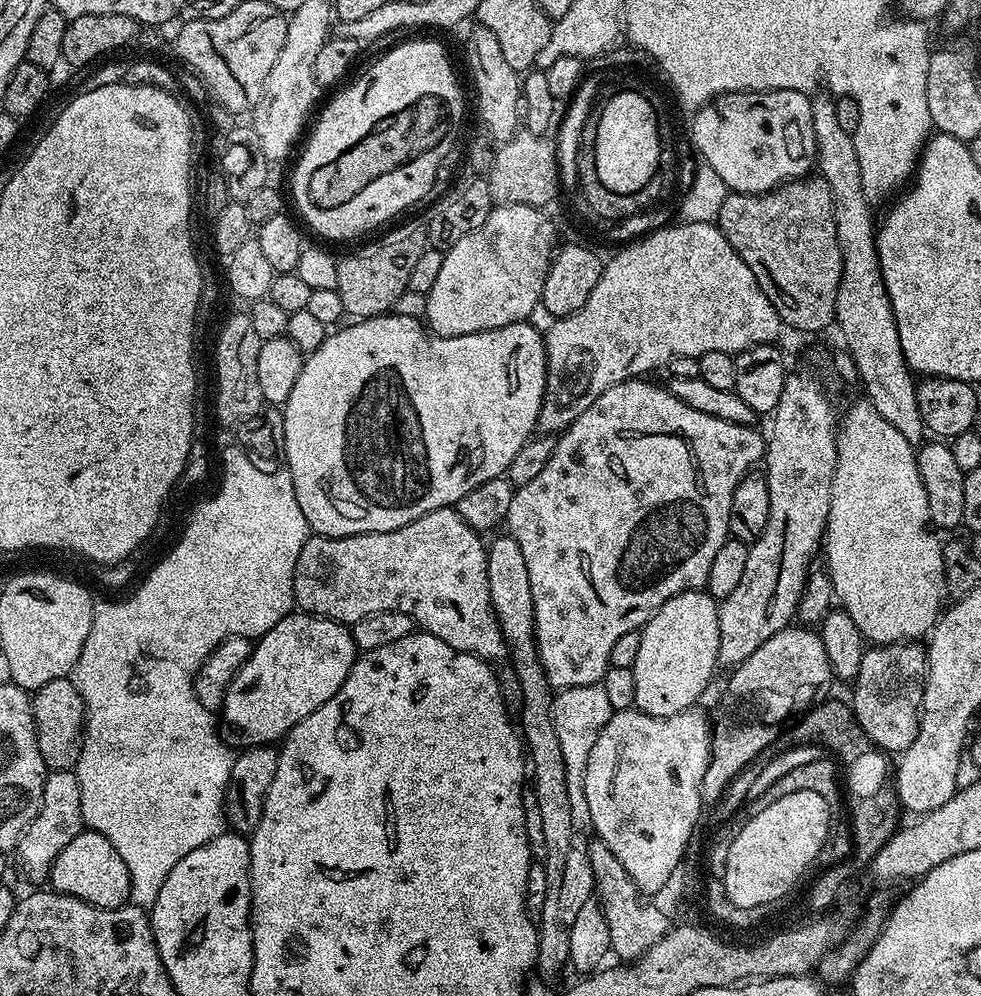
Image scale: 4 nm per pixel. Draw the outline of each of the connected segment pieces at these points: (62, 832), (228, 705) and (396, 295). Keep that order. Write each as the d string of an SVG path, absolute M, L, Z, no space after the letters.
M49 771L44 789L42 802L38 814L28 824L28 829L20 836L16 845L15 855L20 855L20 864L24 872L32 880L40 880L52 871L52 864L62 854L62 850L85 827L82 818L82 790L78 786L75 771L67 772Z
M293 611L255 641L250 658L224 690L222 720L224 716L225 722L237 728L249 745L275 745L302 718L314 714L338 694L357 655L349 625L313 616L311 612Z
M412 220L409 222L409 224L400 224L397 223L395 226L397 228L389 227L387 231L388 233L385 234L385 236L377 235L375 238L377 240L372 240L369 242L369 244L364 244L361 246L360 249L357 250L357 252L352 252L349 254L349 256L340 256L339 259L336 261L336 265L338 266L338 286L336 287L336 292L338 295L342 298L342 306L344 307L345 313L349 317L352 316L352 318L367 318L369 316L383 316L385 314L391 313L393 309L397 307L396 304L400 300L400 295L405 295L405 293L408 292L408 283L410 282L410 273L414 271L414 266L418 262L418 258L422 258L422 254L427 250L427 248L430 246L428 242L428 226L427 223L421 222L420 224L416 220Z

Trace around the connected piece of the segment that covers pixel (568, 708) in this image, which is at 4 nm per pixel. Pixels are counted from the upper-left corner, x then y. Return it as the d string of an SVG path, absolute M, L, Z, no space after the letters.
M603 683L565 688L557 691L552 701L554 731L558 734L558 743L562 745L562 762L566 762L566 794L570 794L570 818L576 830L587 829L592 822L590 806L586 806L584 775L590 762L590 750L594 750L594 742L606 722L610 722L612 713Z

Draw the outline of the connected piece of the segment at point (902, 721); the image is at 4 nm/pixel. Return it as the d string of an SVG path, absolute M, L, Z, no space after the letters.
M916 642L872 646L864 653L862 666L851 685L851 688L853 687L852 697L850 697L852 713L856 715L856 720L862 726L864 733L889 754L902 754L905 752L910 746L910 742L914 742L914 738L918 734L921 714L920 703L924 697L924 676L922 673L925 668L925 649Z

